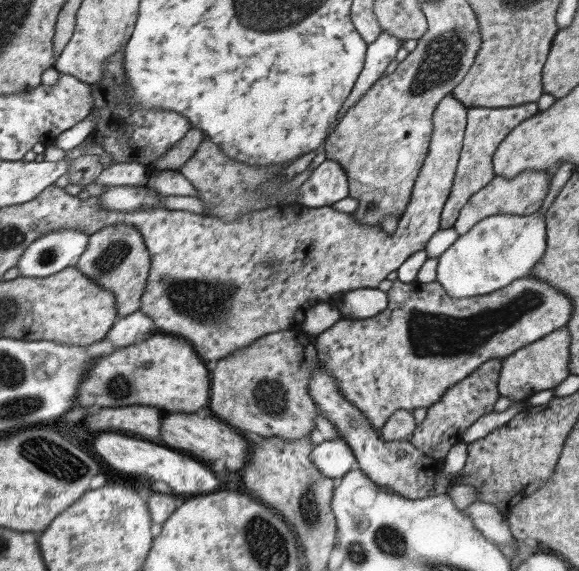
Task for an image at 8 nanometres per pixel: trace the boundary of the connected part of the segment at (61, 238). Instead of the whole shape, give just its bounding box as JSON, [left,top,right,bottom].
[16,227,91,278]

